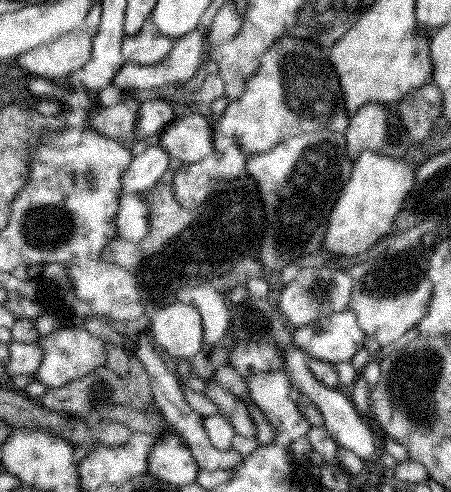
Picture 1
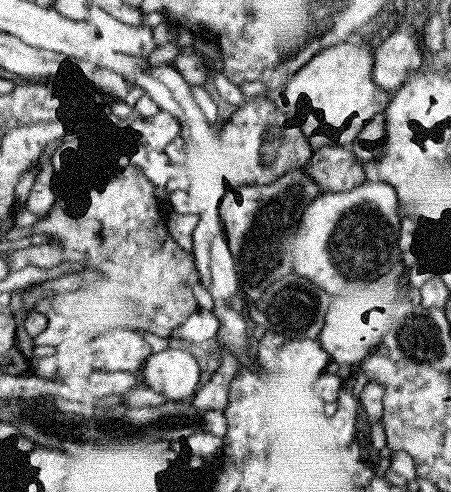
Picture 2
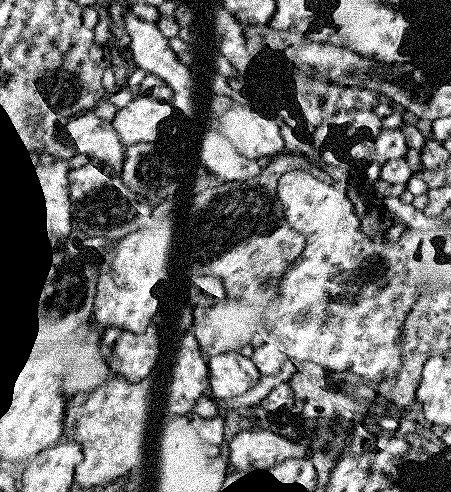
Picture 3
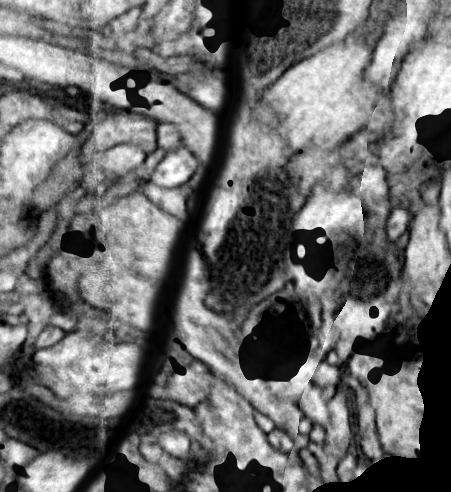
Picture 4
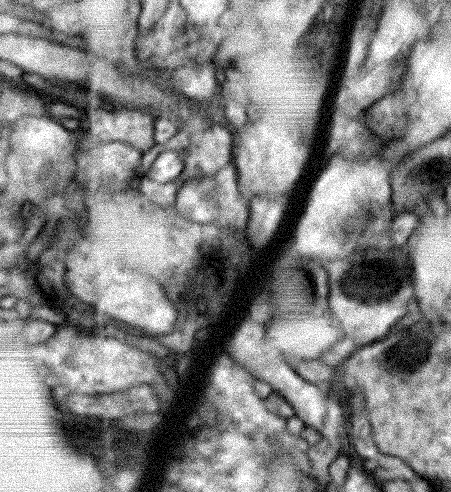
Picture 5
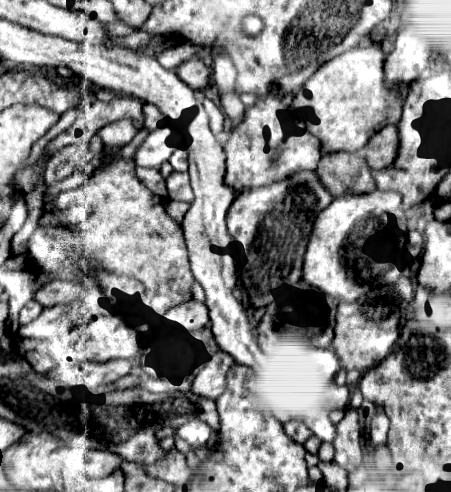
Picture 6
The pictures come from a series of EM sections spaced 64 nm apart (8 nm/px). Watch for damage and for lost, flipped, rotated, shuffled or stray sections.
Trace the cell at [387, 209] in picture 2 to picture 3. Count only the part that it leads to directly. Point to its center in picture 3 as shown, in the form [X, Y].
[136, 274]

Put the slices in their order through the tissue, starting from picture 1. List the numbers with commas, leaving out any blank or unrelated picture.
1, 3, 5, 4, 6, 2

